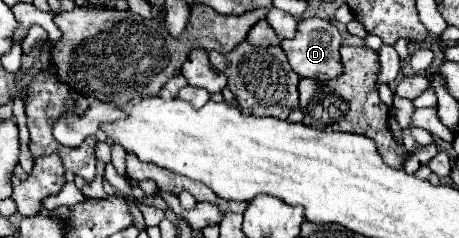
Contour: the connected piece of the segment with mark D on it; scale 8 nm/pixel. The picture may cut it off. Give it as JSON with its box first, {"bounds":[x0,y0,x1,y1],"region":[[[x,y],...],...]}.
{"bounds":[281,18,343,82],"region":[[[305,18],[297,26],[297,36],[291,40],[281,40],[281,48],[291,64],[291,68],[301,76],[301,78],[313,78],[321,82],[329,82],[337,78],[343,72],[341,56],[339,56],[339,46],[341,46],[341,34],[339,30],[323,18]]]}

